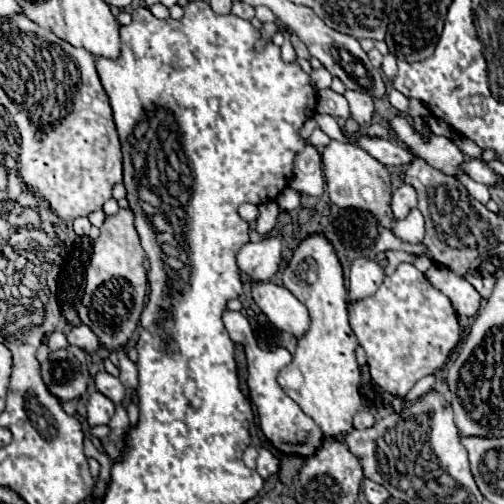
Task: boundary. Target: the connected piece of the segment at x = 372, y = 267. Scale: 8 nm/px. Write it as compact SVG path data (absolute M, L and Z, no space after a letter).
M366 257L356 259L350 267L350 287L348 287L348 307L358 299L366 299L374 295L374 291L382 285L384 271L376 261Z

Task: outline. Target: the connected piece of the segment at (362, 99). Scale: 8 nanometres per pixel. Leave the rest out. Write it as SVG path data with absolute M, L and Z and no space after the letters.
M346 91L344 97L350 105L350 117L354 121L358 121L360 125L368 125L372 119L372 111L374 111L372 97L362 91Z

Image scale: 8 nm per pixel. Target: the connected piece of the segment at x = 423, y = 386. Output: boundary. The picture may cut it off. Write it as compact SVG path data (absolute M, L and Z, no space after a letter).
M426 375L426 377L422 377L422 379L420 379L412 389L410 389L406 401L416 401L418 397L426 395L426 393L434 387L434 383L436 383L436 375Z

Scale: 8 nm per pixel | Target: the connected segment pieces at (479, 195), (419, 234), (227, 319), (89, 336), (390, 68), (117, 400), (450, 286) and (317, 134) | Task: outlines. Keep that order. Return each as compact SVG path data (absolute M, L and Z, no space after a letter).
M460 175L458 179L462 181L462 185L468 189L468 193L470 193L474 199L478 199L478 201L484 203L484 205L490 201L488 187L482 187L482 183L474 183L474 179L470 179L468 175Z
M416 207L410 209L406 219L396 221L394 235L398 239L402 239L402 241L408 241L408 243L420 243L424 239L424 219L422 219L422 213Z
M224 311L224 327L228 329L228 335L232 341L238 341L246 349L248 359L248 389L250 389L250 401L256 405L260 415L260 429L264 431L266 439L282 453L298 455L298 457L312 457L322 445L324 435L318 431L318 425L280 389L276 383L276 375L282 367L286 367L292 359L290 353L284 347L276 347L273 350L262 350L258 346L257 338L248 319L238 311Z
M80 325L80 327L74 327L67 335L67 341L69 345L75 345L78 347L84 347L88 353L94 353L100 345L98 345L98 337L90 331L90 327L86 325Z
M388 53L388 55L384 55L384 63L382 63L382 71L384 71L384 75L390 79L390 81L394 81L394 75L396 75L396 57L392 55L392 53Z
M106 371L98 373L98 375L94 377L94 383L96 383L96 389L98 389L100 393L104 393L108 399L112 399L114 405L120 405L122 399L126 397L126 389L124 389L124 385L120 383L120 379L118 379L118 377L112 377L112 375L106 373Z
M436 263L426 271L426 277L438 291L450 297L458 315L474 317L478 313L482 297L464 277L454 275L454 271L450 271L448 267L440 267Z
M314 129L312 135L310 135L310 143L316 147L316 149L324 149L332 139L322 131L322 129Z

